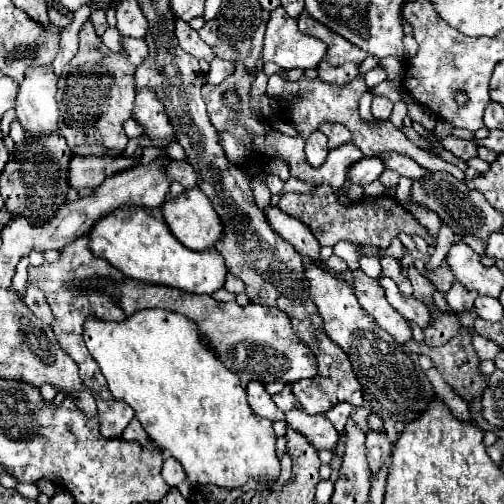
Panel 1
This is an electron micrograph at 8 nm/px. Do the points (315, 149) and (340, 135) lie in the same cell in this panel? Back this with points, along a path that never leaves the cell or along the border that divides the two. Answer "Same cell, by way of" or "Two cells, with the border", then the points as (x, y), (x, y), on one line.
Two cells, with the border (318, 131), (326, 135), (327, 145), (329, 149)

